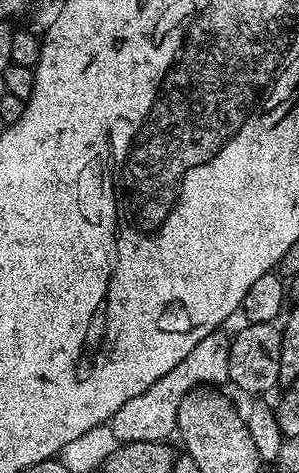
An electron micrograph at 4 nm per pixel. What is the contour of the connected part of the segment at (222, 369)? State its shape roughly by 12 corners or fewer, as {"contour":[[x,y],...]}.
{"contour":[[213,331],[176,369],[116,409],[119,444],[160,443],[180,401],[229,380],[231,336]]}

